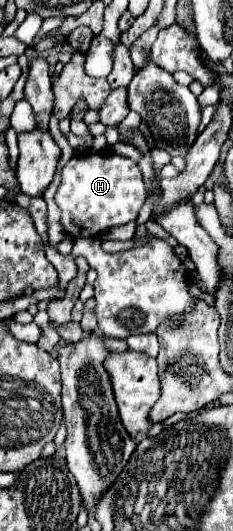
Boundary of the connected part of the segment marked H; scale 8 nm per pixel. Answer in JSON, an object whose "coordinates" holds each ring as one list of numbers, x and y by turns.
{"coordinates":[[115,153,73,155,61,171,61,183,55,193,55,203,61,209,61,223,71,237,95,237,109,227,135,221,143,201,145,185,141,183,137,163]]}

